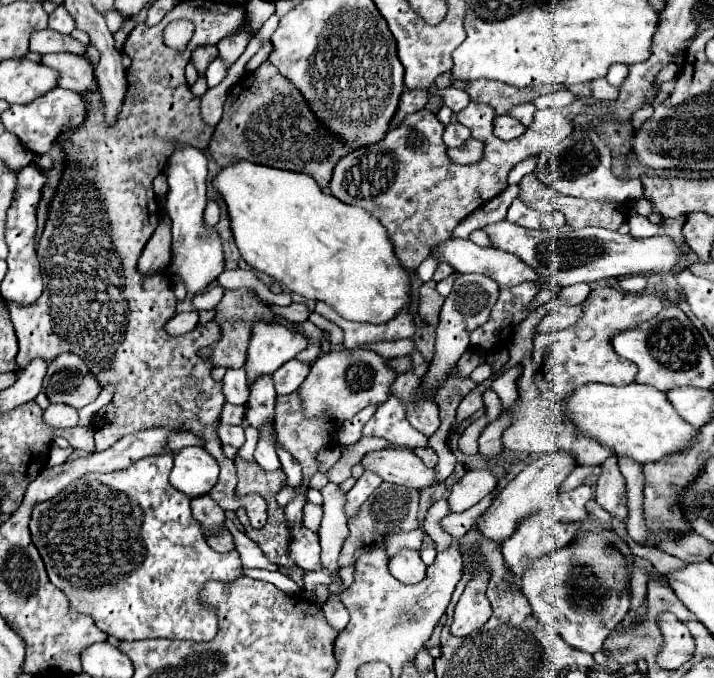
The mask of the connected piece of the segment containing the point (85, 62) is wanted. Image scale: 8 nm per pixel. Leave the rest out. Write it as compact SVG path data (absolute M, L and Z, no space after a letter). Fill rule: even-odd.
M46 54L42 56L42 64L60 72L60 88L74 90L78 94L96 92L98 84L94 78L94 68L86 56L74 54Z

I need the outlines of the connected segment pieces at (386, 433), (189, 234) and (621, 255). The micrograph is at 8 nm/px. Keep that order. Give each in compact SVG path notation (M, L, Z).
M390 396L390 400L384 402L376 410L376 414L366 422L362 436L378 436L404 448L426 446L426 438L406 422L402 402L394 396Z
M192 146L178 148L168 160L168 196L166 214L172 220L172 262L170 272L180 276L188 294L202 294L224 272L224 248L216 226L204 224L206 208L206 156Z
M500 220L484 228L490 236L494 248L512 252L520 260L524 260L530 268L534 268L540 276L558 280L562 286L578 284L578 282L596 282L604 278L628 278L634 274L642 276L664 276L670 274L676 264L686 256L686 248L678 246L670 236L658 234L652 238L634 238L630 234L620 234L604 228L582 228L578 230L578 246L576 240L564 232L550 230L528 230L516 226L508 220Z

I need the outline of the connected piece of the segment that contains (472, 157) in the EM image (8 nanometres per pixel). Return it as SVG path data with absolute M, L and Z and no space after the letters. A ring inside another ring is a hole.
M468 138L466 144L458 148L448 148L448 156L456 164L476 164L480 162L480 142L474 138Z

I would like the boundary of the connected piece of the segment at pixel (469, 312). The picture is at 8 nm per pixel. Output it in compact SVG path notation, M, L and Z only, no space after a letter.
M460 274L458 276L450 296L444 300L444 306L440 310L440 324L436 328L436 354L434 354L434 360L430 362L426 380L418 390L420 396L430 396L432 390L440 384L440 380L444 380L446 374L452 370L452 366L458 362L458 358L468 350L470 332L474 332L478 326L482 326L488 320L490 310L494 302L498 300L498 292L500 292L498 284L490 280L488 276L482 276L482 274Z

